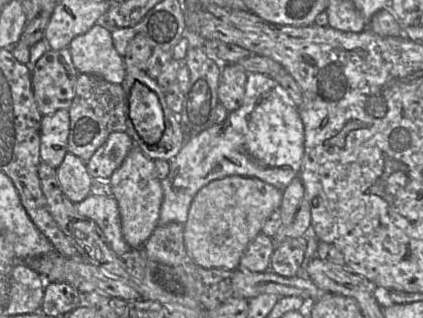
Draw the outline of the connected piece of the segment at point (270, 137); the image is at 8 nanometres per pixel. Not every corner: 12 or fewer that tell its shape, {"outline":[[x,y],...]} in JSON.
{"outline":[[247,73],[243,104],[188,137],[161,180],[159,224],[185,224],[227,176],[283,191],[304,126],[272,77]]}

